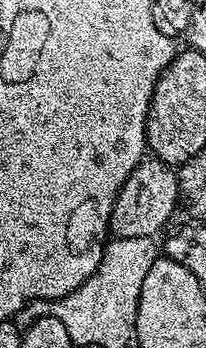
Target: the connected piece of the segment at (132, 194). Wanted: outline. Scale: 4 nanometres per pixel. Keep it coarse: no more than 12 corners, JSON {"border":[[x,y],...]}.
{"border":[[143,158],[119,189],[113,238],[157,236],[179,206],[178,173]]}

